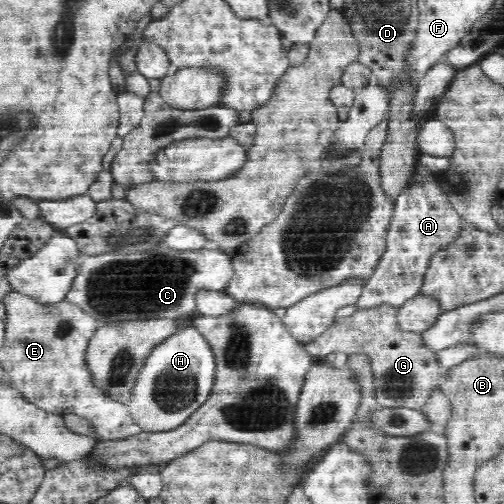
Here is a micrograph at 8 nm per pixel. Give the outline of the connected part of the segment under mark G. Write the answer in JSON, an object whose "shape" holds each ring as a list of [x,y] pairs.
{"shape":[[[380,306],[374,310],[355,312],[329,326],[318,338],[302,343],[304,348],[317,359],[323,359],[332,350],[367,352],[371,356],[376,374],[376,396],[378,406],[418,409],[426,404],[435,391],[446,369],[441,369],[434,353],[420,343],[420,333],[400,331],[396,327],[397,310],[392,306]]]}

